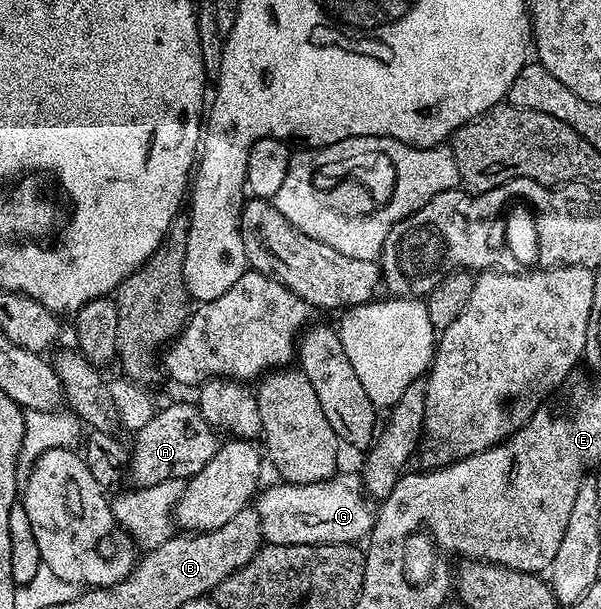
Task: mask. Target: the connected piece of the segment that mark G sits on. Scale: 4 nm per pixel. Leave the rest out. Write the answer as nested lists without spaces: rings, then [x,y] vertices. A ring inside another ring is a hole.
[[[338,471],[329,480],[306,485],[278,484],[270,489],[262,488],[255,497],[261,532],[268,544],[347,545],[360,542],[372,533],[375,505],[367,496],[360,472]]]

